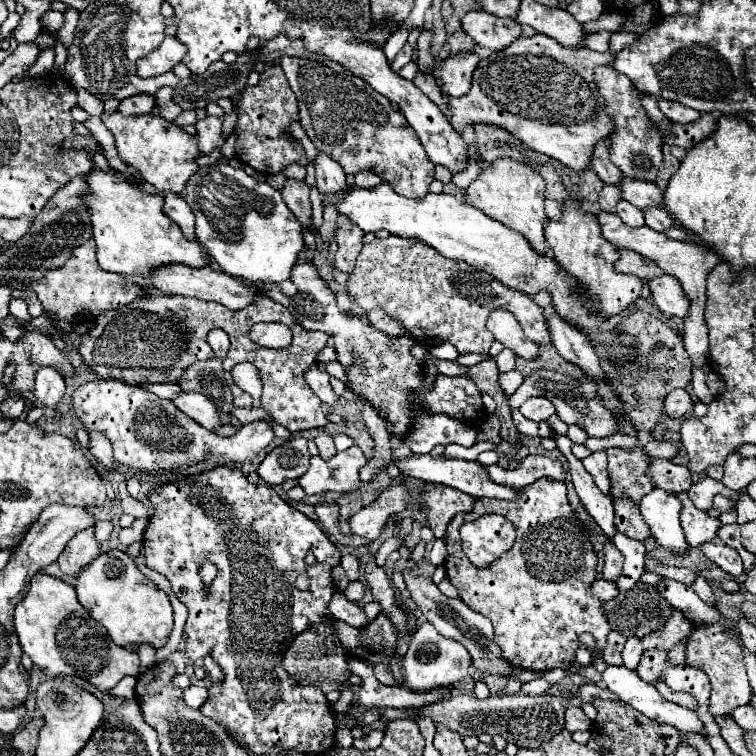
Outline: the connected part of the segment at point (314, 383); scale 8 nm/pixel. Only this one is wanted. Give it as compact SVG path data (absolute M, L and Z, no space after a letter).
M316 363L310 371L304 373L304 379L306 379L306 383L310 385L310 389L320 397L322 403L334 407L334 405L340 401L340 397L334 393L334 389L332 389L332 385L330 385L330 381L328 381L330 375L328 375L328 371L326 371L326 365Z

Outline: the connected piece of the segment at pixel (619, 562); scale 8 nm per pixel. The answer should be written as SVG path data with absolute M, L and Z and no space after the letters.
M610 539L604 541L604 569L602 569L602 579L606 581L616 581L622 573L624 565L624 555L612 545Z

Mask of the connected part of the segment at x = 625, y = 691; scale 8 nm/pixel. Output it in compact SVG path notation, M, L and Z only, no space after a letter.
M608 665L606 671L602 673L602 681L608 685L608 689L620 697L624 703L632 705L634 709L638 709L642 715L650 717L650 719L656 719L660 723L668 723L668 725L674 725L678 731L682 733L688 733L688 731L694 731L694 733L702 733L704 735L704 725L698 721L698 715L692 711L692 709L686 709L686 707L680 707L676 703L670 703L666 701L664 697L660 697L660 693L656 691L654 685L646 683L640 679L640 675L634 671L634 669L628 669L624 665Z

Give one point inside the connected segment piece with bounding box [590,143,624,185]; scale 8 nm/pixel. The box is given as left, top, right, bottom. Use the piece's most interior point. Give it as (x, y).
(605, 169)

